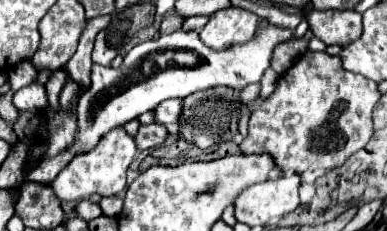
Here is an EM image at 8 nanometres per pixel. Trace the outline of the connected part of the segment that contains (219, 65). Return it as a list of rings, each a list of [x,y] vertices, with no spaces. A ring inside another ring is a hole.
[[[272,25],[248,43],[234,45],[224,51],[214,51],[200,41],[196,31],[190,31],[190,33],[176,31],[176,33],[160,35],[158,39],[136,45],[134,49],[128,51],[128,55],[124,57],[124,63],[118,69],[110,69],[110,67],[102,67],[102,65],[94,63],[92,65],[92,85],[78,101],[78,129],[80,129],[80,133],[78,133],[76,145],[54,159],[42,159],[40,163],[32,165],[26,173],[26,179],[36,181],[36,183],[50,183],[76,153],[90,151],[98,143],[98,139],[102,135],[106,135],[110,129],[124,125],[146,111],[156,109],[166,99],[188,97],[192,93],[198,93],[204,89],[214,89],[214,87],[244,89],[250,83],[258,83],[262,73],[270,67],[272,49],[290,37],[292,37],[290,29],[278,29]],[[164,51],[192,51],[194,57],[198,57],[198,63],[178,67],[172,61],[170,65],[160,65],[158,61],[154,61],[154,57]]]

